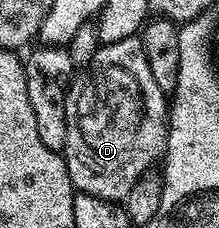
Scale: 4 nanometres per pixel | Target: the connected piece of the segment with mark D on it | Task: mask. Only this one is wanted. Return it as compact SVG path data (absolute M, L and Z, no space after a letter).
M137 36L123 38L119 42L101 44L93 60L88 64L85 81L71 100L71 115L67 126L65 143L65 165L74 189L78 193L112 200L124 201L125 195L135 186L137 179L146 175L153 163L165 154L165 143L169 137L167 94L155 82L154 75L144 56L144 46Z

